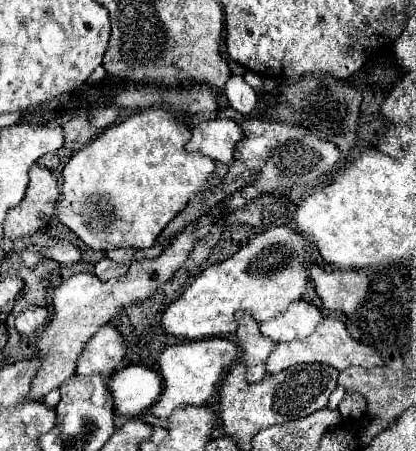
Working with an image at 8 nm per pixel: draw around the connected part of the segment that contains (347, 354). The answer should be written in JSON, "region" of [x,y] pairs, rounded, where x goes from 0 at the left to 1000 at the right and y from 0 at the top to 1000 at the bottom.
{"region":[[[781,703],[762,721],[762,729],[733,752],[709,752],[709,756],[695,756],[695,761],[666,761],[661,774],[651,778],[647,796],[637,800],[637,818],[642,818],[647,831],[656,831],[656,827],[671,827],[671,823],[680,823],[680,818],[690,818],[700,809],[714,809],[714,805],[781,805],[781,809],[805,814],[815,823],[825,823],[825,818],[834,818],[844,809],[868,809],[877,818],[921,809],[911,783],[897,769],[849,756],[839,747],[839,738],[834,738],[829,716],[820,716],[820,712],[800,707],[800,703]]]}

